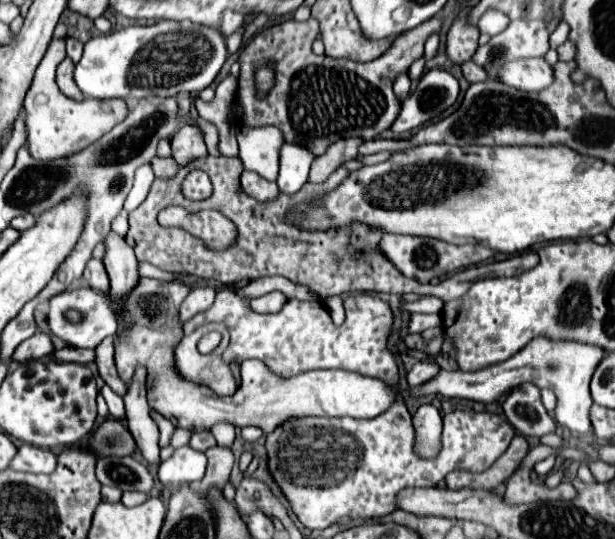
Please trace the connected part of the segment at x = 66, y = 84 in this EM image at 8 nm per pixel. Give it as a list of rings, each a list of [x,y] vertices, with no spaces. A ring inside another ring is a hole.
[[[65,58],[61,64],[59,64],[59,72],[57,72],[57,86],[59,90],[67,96],[67,98],[73,98],[77,102],[81,102],[85,96],[81,94],[81,90],[75,86],[73,82],[73,60],[71,58]]]

